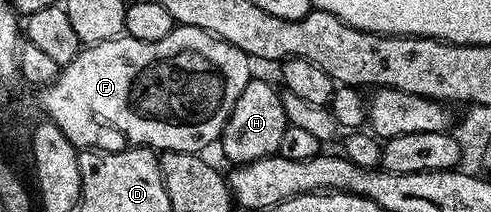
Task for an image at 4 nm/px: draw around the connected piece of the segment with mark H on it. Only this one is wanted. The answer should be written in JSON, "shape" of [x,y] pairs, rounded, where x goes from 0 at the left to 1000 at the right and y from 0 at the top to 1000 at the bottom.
{"shape":[[[517,363],[503,396],[503,415],[495,415],[487,472],[479,472],[479,509],[470,509],[470,547],[446,656],[446,693],[450,689],[466,774],[552,745],[570,712],[585,580],[572,425],[558,406],[532,368]]]}

